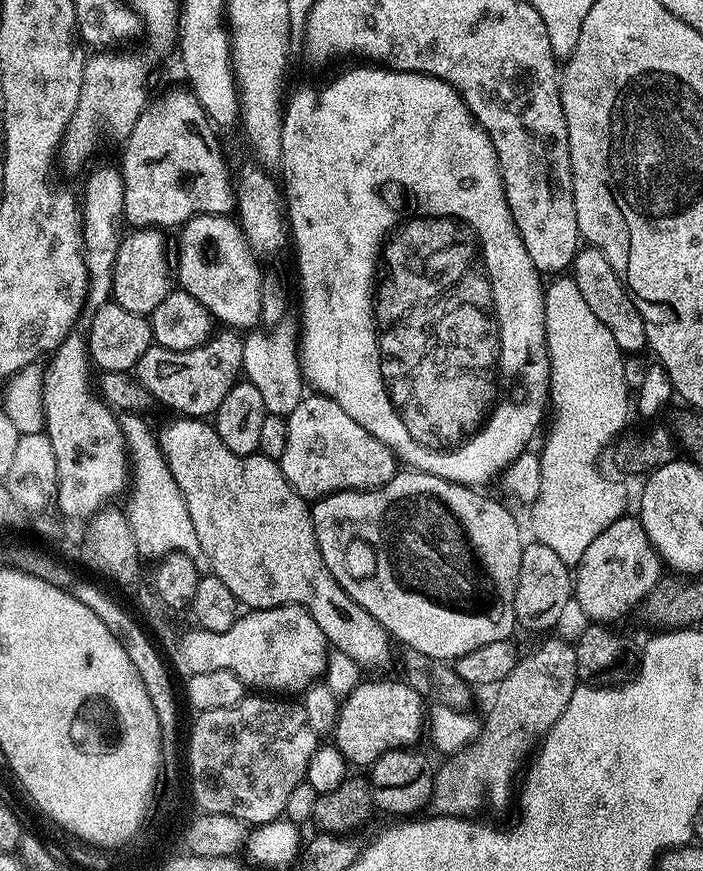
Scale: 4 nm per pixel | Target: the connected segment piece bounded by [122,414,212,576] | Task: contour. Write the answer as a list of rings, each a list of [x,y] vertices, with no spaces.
[[[140,414],[125,415],[122,420],[124,442],[130,457],[130,492],[132,488],[126,515],[130,522],[130,534],[134,534],[134,546],[138,546],[138,554],[145,561],[155,561],[170,552],[182,552],[191,558],[201,576],[210,576],[210,558],[202,554],[182,490],[178,490],[178,482],[174,482],[174,474],[170,474],[168,459],[160,449],[157,433],[151,432],[144,420],[145,417]]]

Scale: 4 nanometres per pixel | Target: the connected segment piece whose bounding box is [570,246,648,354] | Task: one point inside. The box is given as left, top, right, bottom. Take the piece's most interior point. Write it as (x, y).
(609, 300)

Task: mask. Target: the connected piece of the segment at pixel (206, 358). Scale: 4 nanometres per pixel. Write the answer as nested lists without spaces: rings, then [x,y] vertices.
[[[220,331],[194,350],[166,350],[153,346],[142,354],[134,372],[157,405],[165,404],[184,418],[208,418],[222,406],[222,398],[226,398],[241,379],[244,341],[235,331]]]

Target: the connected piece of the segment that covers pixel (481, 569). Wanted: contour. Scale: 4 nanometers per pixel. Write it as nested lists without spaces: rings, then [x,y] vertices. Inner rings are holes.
[[[400,470],[397,471],[394,478],[390,478],[390,482],[386,482],[380,488],[370,488],[366,492],[335,492],[329,496],[323,496],[321,500],[311,505],[314,534],[318,538],[318,550],[322,550],[322,558],[330,574],[334,574],[338,586],[342,586],[342,590],[346,590],[346,594],[350,594],[350,598],[354,598],[354,602],[362,606],[362,610],[369,612],[388,631],[393,641],[400,643],[401,640],[405,649],[413,648],[430,658],[454,662],[462,654],[470,654],[470,650],[478,650],[478,646],[486,646],[490,642],[502,642],[513,635],[512,631],[517,631],[514,594],[518,590],[518,570],[522,570],[522,550],[526,540],[525,537],[520,537],[520,524],[512,517],[511,510],[506,505],[499,504],[498,501],[491,500],[488,496],[483,496],[480,492],[483,491],[467,484],[455,484],[449,480],[443,480],[434,474]],[[352,542],[360,542],[368,546],[370,552],[373,552],[374,566],[378,566],[380,572],[372,572],[372,580],[352,582],[352,578],[344,576],[340,568],[340,558],[342,554],[346,554],[348,558],[348,546]]]

